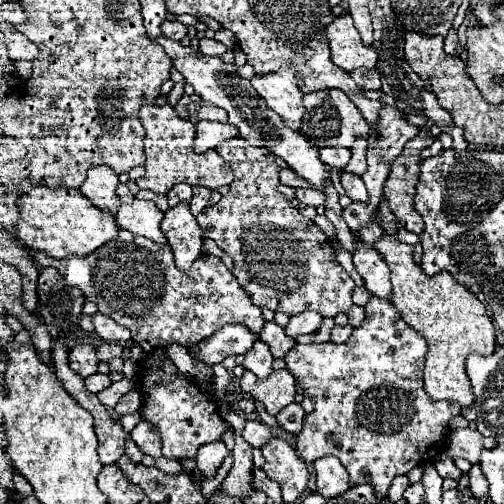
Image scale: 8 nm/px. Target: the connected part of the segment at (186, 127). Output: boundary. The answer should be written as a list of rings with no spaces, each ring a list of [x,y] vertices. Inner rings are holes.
[[[146,105],[140,109],[140,121],[146,129],[144,137],[144,151],[146,151],[146,175],[140,177],[136,183],[140,189],[150,189],[154,193],[166,195],[174,185],[188,183],[188,185],[202,185],[208,189],[218,189],[222,185],[230,185],[234,173],[230,163],[224,161],[216,151],[208,151],[198,155],[192,147],[194,143],[194,123],[184,121],[176,115],[174,107],[170,105]]]

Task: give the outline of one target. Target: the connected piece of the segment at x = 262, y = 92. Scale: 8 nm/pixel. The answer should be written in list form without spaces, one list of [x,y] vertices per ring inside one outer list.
[[[286,65],[278,73],[252,77],[252,87],[266,101],[266,105],[276,111],[284,123],[292,129],[300,129],[300,119],[304,115],[302,93],[296,85],[294,67]]]

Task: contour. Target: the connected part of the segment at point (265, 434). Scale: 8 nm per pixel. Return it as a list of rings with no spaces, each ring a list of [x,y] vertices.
[[[246,421],[246,427],[242,429],[242,437],[252,447],[264,447],[268,439],[272,439],[272,433],[270,433],[270,427],[260,421]]]

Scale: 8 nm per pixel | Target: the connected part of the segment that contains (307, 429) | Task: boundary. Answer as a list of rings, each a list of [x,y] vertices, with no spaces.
[[[370,297],[368,305],[364,307],[364,313],[366,313],[366,319],[362,321],[360,327],[354,329],[354,333],[350,335],[350,339],[342,345],[336,345],[336,343],[310,343],[310,345],[300,345],[296,343],[284,357],[286,361],[286,369],[296,377],[296,389],[302,389],[304,397],[310,397],[314,401],[314,411],[304,419],[304,429],[302,433],[296,437],[296,449],[298,449],[298,455],[312,463],[324,455],[334,455],[340,459],[340,463],[346,467],[346,471],[350,473],[350,483],[352,485],[360,485],[360,483],[370,483],[374,487],[374,493],[378,499],[384,499],[386,493],[388,493],[388,487],[392,483],[392,479],[396,475],[406,475],[412,467],[420,467],[422,463],[428,463],[428,461],[434,461],[444,449],[446,449],[446,439],[448,439],[448,433],[450,433],[450,427],[448,427],[448,421],[456,415],[460,415],[460,405],[458,403],[452,403],[452,401],[434,401],[426,395],[424,391],[424,383],[422,383],[422,369],[424,369],[424,357],[426,357],[426,341],[424,337],[414,331],[410,325],[406,325],[402,321],[402,317],[396,313],[396,309],[392,309],[392,303],[388,299],[380,299],[380,297]]]

